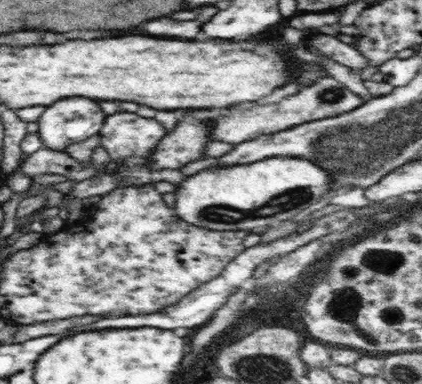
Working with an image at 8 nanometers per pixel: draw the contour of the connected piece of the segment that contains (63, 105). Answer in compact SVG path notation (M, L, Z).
M61 99L61 103L46 106L46 110L38 119L38 132L45 148L59 151L65 145L79 143L98 134L106 117L95 99Z

